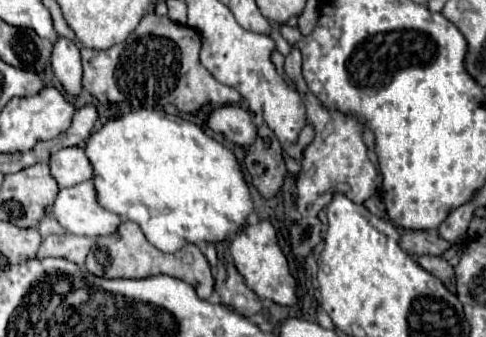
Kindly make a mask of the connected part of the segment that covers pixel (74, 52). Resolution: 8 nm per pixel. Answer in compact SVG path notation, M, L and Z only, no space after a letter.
M59 37L57 43L53 45L53 55L51 55L51 67L55 77L61 81L65 93L69 95L81 95L83 85L83 67L81 67L81 55L79 49L73 41Z

